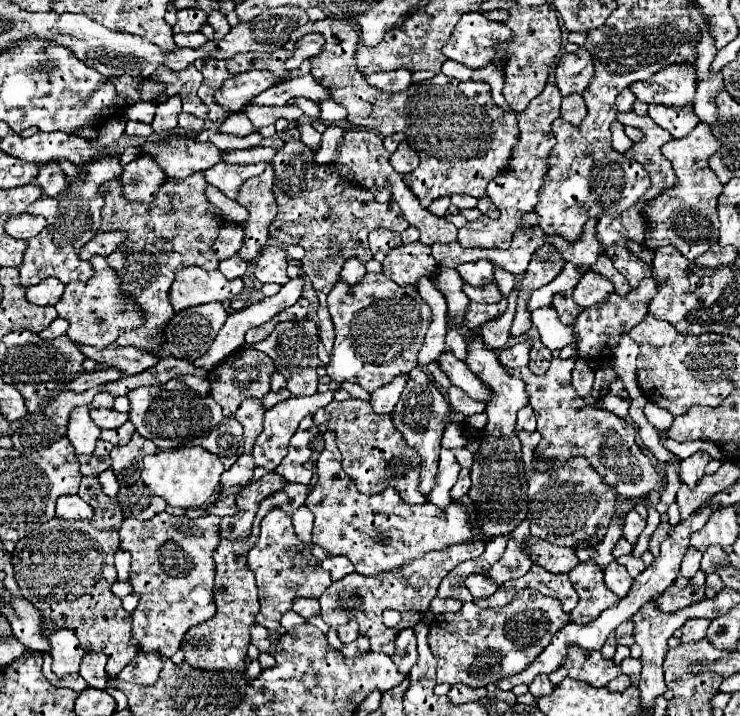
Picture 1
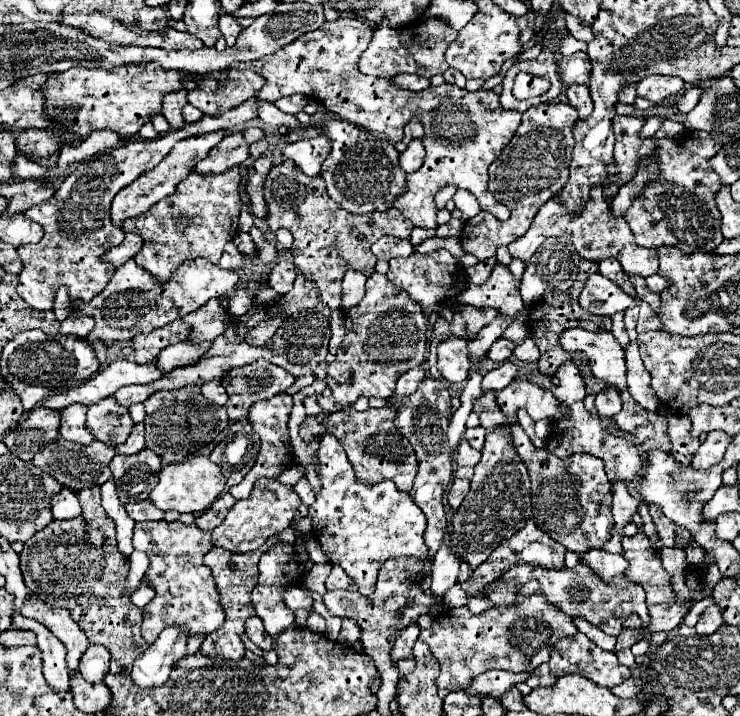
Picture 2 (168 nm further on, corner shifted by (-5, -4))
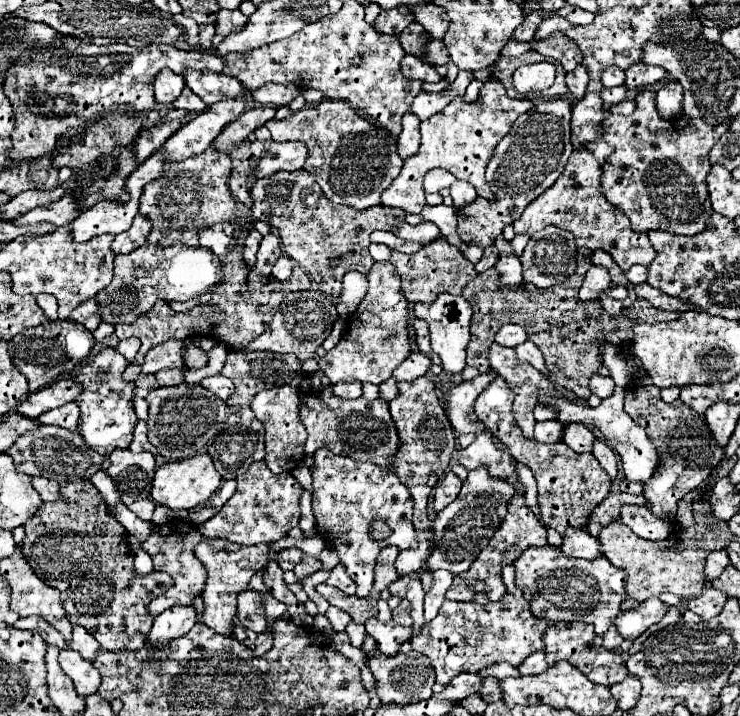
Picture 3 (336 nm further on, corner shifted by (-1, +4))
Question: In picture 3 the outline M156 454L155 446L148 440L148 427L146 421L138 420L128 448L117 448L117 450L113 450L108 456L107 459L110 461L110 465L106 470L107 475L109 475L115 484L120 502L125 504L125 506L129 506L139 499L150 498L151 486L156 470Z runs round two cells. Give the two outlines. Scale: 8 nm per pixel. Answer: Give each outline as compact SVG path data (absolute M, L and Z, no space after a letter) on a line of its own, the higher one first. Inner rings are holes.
M138 420L133 431L132 440L129 442L128 449L135 453L150 451L157 454L155 446L148 440L148 427L146 421Z
M117 448L107 459L110 465L106 472L115 484L120 502L129 506L139 499L150 498L156 470L154 453Z

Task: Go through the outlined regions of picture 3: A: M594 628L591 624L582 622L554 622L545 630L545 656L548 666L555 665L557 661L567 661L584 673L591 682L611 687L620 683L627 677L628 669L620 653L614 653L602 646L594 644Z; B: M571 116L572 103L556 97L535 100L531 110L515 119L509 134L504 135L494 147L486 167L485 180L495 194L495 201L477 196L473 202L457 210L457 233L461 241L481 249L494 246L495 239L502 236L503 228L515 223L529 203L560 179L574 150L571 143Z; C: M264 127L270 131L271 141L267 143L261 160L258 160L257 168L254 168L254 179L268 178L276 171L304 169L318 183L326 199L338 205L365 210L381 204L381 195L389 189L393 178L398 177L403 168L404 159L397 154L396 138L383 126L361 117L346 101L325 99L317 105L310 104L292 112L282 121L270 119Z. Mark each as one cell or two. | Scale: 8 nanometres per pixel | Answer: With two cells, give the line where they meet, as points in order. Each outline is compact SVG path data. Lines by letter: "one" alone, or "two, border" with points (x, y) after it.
A: one
B: one
C: two, border (271, 141), (295, 139), (303, 141), (308, 151), (302, 166), (303, 168)

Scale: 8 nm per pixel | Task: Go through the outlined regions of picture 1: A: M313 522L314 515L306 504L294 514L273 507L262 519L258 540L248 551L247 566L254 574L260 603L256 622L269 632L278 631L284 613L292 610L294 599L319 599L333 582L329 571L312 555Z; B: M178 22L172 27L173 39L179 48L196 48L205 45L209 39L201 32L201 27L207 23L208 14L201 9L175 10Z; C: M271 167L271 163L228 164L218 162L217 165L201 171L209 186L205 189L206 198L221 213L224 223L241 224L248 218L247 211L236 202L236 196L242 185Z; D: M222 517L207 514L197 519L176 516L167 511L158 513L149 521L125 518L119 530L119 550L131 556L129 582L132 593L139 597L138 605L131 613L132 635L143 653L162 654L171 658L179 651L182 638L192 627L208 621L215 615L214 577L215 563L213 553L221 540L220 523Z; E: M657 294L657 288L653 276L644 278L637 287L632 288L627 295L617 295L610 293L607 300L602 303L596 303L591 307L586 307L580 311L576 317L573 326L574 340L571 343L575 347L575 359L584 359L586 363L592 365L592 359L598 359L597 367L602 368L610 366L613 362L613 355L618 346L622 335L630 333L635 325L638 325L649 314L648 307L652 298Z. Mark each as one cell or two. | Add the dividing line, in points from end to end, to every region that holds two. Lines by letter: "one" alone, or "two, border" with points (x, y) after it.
A: two, border (292, 514), (291, 518), (295, 534), (302, 540), (310, 542)
B: two, border (200, 31), (183, 31), (173, 34)
C: two, border (209, 185), (216, 186), (234, 200)
D: one
E: one

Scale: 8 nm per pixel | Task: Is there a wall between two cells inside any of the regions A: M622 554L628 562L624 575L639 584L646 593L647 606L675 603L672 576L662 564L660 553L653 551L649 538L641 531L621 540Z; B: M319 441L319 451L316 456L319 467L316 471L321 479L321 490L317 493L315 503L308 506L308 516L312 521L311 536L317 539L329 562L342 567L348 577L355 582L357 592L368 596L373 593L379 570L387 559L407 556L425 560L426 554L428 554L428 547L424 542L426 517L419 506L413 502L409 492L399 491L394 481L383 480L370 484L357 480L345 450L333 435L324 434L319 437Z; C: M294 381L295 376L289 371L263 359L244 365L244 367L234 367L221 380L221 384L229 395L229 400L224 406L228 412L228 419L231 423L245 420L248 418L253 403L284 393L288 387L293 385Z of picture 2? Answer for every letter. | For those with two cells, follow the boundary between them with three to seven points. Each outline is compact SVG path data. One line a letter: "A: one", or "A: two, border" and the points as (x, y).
A: one
B: one
C: one

